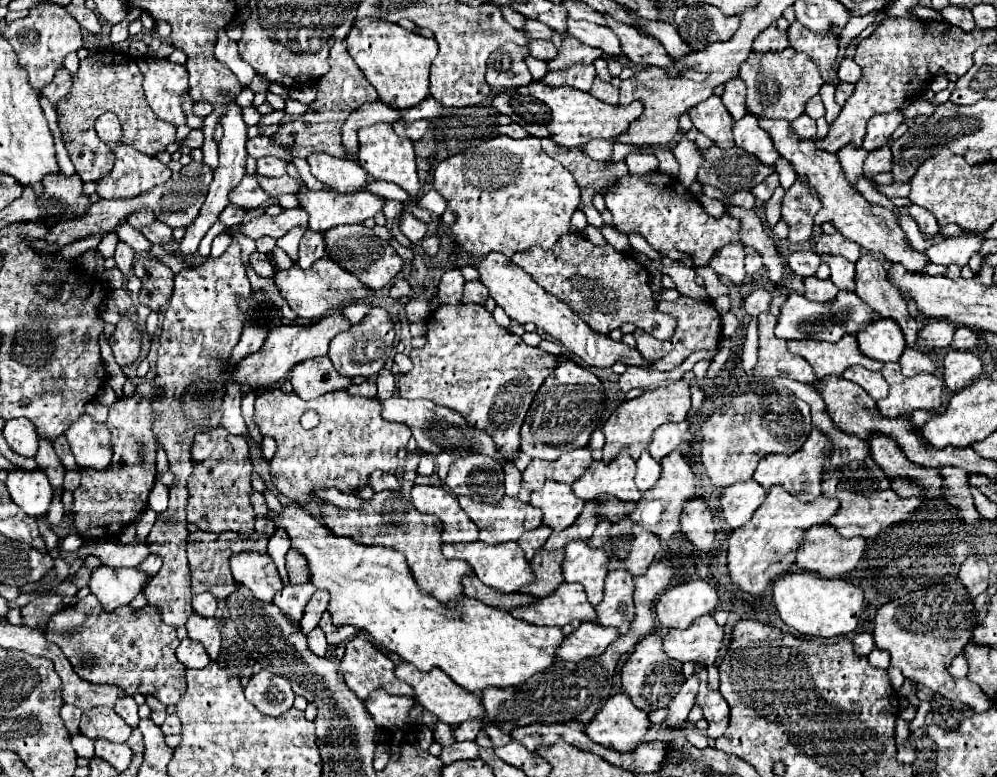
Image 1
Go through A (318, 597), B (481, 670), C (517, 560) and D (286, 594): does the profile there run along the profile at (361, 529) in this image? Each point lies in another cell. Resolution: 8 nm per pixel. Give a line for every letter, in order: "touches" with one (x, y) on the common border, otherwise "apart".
A: apart
B: touches (401, 555)
C: touches (456, 559)
D: apart

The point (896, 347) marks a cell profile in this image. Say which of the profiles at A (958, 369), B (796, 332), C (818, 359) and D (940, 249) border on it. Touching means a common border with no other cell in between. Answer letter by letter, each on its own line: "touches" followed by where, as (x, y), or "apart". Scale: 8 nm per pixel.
A: apart
B: touches (866, 325)
C: touches (865, 354)
D: apart

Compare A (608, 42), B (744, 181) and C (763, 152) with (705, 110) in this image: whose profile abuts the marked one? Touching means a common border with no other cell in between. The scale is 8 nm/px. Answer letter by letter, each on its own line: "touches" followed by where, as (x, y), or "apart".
A: apart
B: touches (724, 148)
C: touches (732, 133)

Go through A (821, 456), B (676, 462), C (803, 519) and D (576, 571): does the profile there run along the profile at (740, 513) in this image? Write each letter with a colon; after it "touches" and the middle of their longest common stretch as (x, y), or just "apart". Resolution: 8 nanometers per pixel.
A: touches (759, 484)
B: apart
C: touches (753, 512)
D: apart

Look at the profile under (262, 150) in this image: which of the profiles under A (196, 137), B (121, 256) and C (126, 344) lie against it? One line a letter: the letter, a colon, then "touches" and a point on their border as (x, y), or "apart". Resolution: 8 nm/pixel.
A: apart
B: apart
C: apart

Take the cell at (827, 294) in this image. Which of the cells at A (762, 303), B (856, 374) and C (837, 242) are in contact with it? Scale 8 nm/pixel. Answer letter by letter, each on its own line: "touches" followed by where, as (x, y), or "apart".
A: apart
B: apart
C: apart

